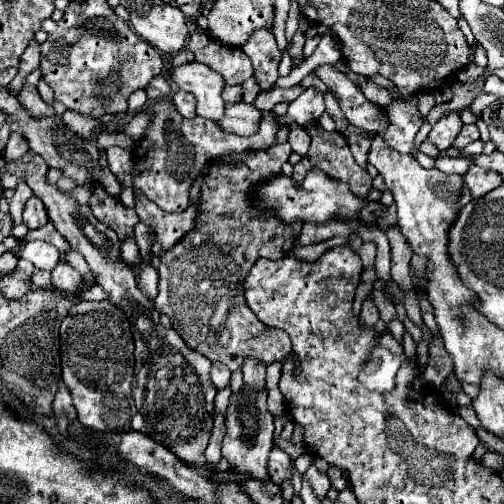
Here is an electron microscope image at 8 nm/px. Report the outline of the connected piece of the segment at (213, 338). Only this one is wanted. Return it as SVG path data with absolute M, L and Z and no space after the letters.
M289 142L271 146L269 150L251 152L245 164L211 164L207 180L203 180L203 206L197 230L189 232L179 244L161 256L159 294L155 308L171 318L173 328L185 344L209 360L225 362L231 372L241 370L247 356L271 364L283 362L291 352L289 336L265 326L247 306L243 296L243 280L259 258L281 260L295 248L301 224L283 224L279 216L255 212L251 208L251 192L263 180L281 174L281 166L291 154Z

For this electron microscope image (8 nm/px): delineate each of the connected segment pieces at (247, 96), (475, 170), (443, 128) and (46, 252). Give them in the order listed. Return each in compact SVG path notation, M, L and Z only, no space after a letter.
M249 78L249 80L245 80L243 84L241 84L241 88L243 88L243 102L253 102L255 100L255 96L259 94L259 86L255 86L257 82L255 82L255 78Z
M471 164L463 176L465 180L465 186L469 188L471 196L473 198L481 198L483 194L499 188L503 184L503 178L497 174L497 172L491 172L491 170L483 170L475 164Z
M449 112L449 114L441 116L441 120L431 128L429 140L431 140L441 152L445 152L445 150L453 144L453 140L457 138L461 126L463 126L463 122L461 122L461 118L459 118L459 112Z
M31 240L23 246L21 256L33 262L41 270L53 270L53 266L59 260L59 250L53 244L47 244L43 240Z

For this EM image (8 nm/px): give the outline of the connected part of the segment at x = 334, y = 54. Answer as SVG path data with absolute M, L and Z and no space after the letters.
M327 32L327 34L323 34L323 38L321 38L319 46L315 48L313 56L309 56L299 68L293 68L287 78L279 78L275 86L277 86L277 88L295 86L295 84L299 84L307 74L311 74L317 66L335 64L339 58L341 58L341 44L339 44L339 38L337 38L333 32Z

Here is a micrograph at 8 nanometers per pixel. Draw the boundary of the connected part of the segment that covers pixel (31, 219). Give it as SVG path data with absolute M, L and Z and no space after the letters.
M31 196L27 200L25 210L23 210L23 222L27 224L27 228L41 228L43 224L49 222L47 210L45 210L43 202L37 196Z

